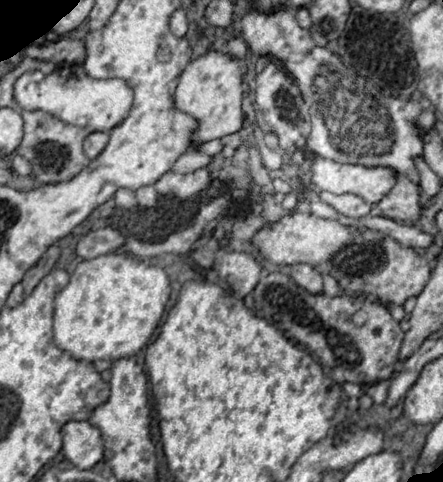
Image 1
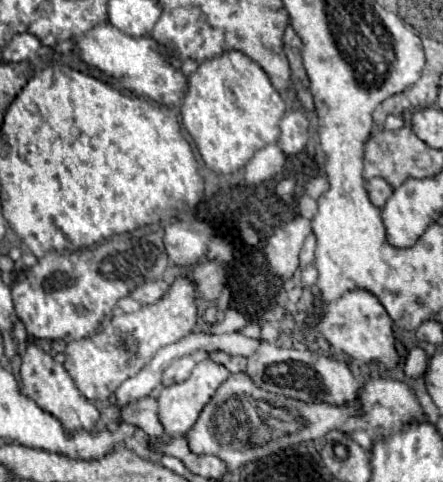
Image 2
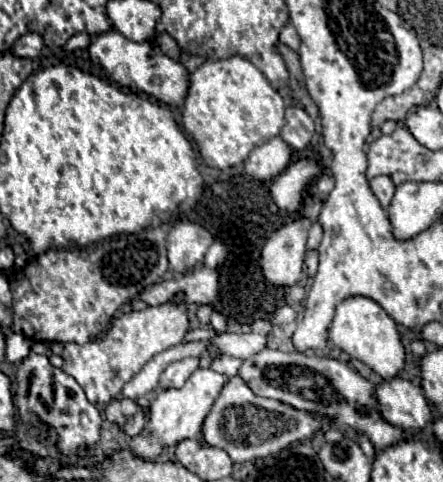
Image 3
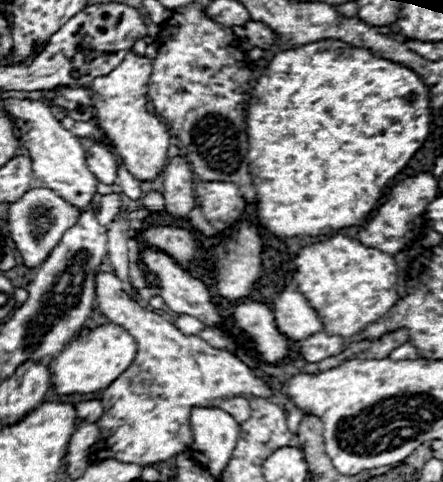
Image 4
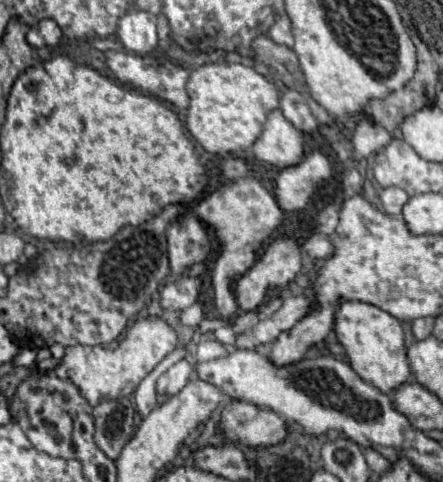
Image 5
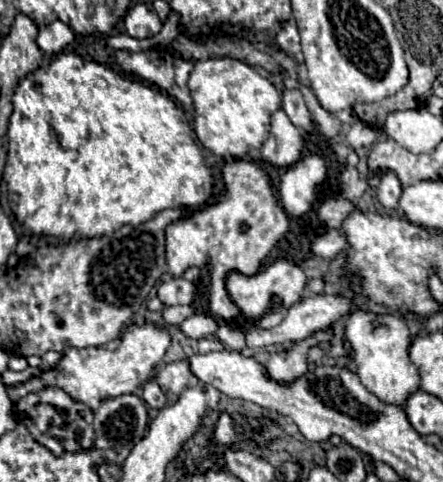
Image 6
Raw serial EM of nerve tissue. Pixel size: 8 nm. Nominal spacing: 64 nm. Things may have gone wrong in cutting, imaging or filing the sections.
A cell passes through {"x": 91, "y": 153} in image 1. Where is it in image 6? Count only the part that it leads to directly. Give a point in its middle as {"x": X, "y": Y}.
{"x": 390, "y": 192}

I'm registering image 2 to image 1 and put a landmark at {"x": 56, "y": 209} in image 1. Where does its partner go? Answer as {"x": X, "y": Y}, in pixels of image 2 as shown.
{"x": 342, "y": 123}

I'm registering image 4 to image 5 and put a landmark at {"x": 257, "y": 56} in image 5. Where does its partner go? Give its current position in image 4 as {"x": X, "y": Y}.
{"x": 391, "y": 323}

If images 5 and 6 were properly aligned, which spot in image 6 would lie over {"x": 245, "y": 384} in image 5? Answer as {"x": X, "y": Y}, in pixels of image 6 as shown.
{"x": 250, "y": 385}

